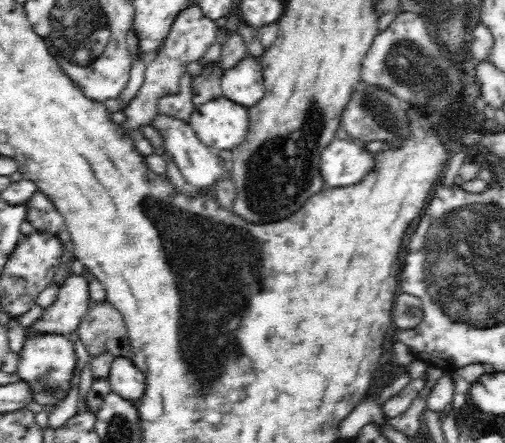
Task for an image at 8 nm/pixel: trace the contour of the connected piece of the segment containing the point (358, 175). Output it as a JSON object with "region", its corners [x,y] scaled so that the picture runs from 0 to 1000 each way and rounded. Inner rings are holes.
{"region":[[[661,316],[632,370],[648,422],[683,422],[713,411],[745,379],[747,361],[715,321]]]}

